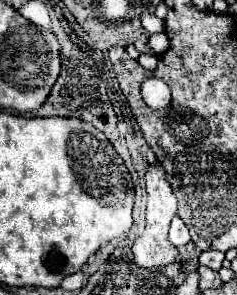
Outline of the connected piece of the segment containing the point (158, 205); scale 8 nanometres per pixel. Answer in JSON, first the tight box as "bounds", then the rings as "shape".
{"bounds":[133,165,177,267],"shape":[[[151,165],[145,175],[147,181],[147,225],[141,237],[137,237],[133,245],[133,255],[137,267],[165,267],[177,259],[177,249],[175,245],[167,239],[169,233],[169,223],[177,213],[177,197],[171,191],[171,185],[165,181],[165,171],[161,165]]]}

